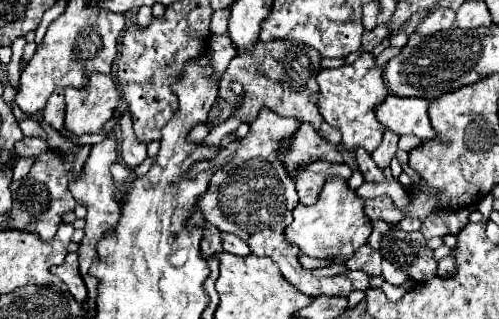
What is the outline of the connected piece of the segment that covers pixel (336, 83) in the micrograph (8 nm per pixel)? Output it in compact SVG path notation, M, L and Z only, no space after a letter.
M361 53L357 61L351 65L343 65L337 69L321 69L317 75L319 93L313 95L313 103L317 103L323 119L337 127L343 135L343 147L355 151L355 147L363 147L367 153L375 151L381 143L383 125L375 117L375 107L385 101L389 89L383 81L383 67L375 63L373 53Z

